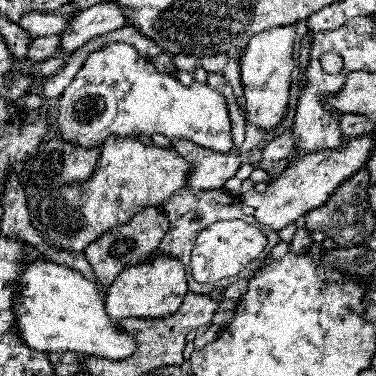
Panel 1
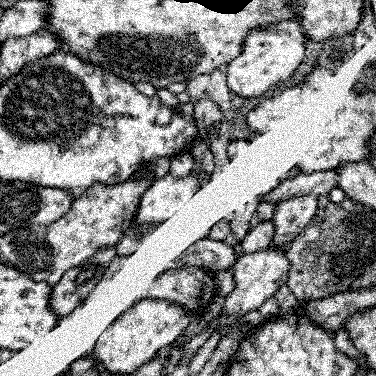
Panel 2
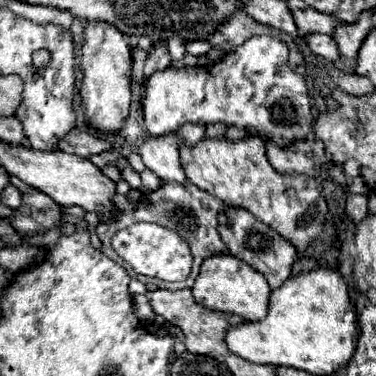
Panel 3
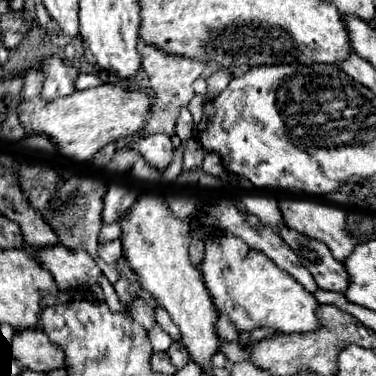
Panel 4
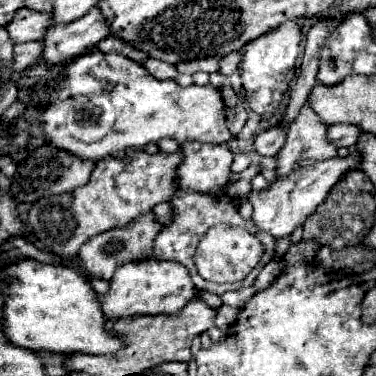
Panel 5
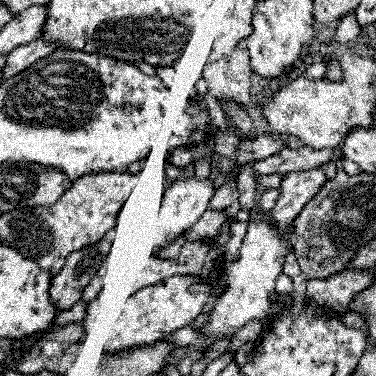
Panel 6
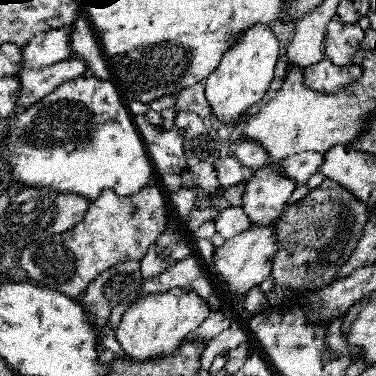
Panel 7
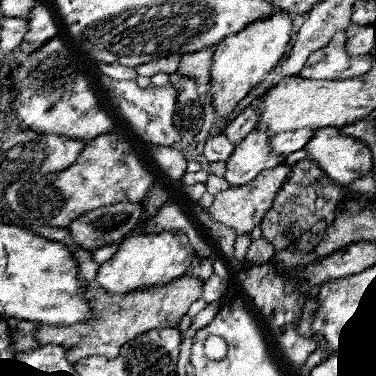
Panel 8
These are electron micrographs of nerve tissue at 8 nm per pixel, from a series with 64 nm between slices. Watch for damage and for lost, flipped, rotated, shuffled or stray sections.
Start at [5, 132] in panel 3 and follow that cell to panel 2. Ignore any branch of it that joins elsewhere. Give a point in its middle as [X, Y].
[301, 185]

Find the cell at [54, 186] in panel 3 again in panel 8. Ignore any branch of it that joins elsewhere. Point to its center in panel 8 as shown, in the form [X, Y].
[238, 208]

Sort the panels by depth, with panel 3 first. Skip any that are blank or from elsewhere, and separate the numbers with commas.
3, 1, 5, 8, 7, 2, 6, 4

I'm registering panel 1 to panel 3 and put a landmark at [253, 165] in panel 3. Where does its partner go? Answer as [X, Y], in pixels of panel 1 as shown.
[118, 160]

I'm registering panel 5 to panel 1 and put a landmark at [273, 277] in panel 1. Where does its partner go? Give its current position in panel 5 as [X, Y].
[279, 281]

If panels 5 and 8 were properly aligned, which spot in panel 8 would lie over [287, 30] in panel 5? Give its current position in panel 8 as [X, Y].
[274, 29]

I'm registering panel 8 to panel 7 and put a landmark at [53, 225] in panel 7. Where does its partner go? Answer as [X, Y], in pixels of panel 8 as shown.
[35, 170]

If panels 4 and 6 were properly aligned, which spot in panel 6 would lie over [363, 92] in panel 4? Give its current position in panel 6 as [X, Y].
[17, 79]

